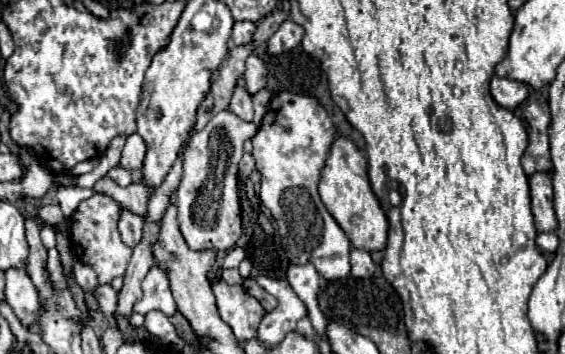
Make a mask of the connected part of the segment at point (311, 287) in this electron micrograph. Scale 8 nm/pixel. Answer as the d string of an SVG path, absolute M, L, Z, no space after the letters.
M312 264L288 268L288 282L290 282L292 290L306 304L314 330L322 338L326 338L326 318L320 314L320 308L318 308L318 280L320 280L320 276Z

